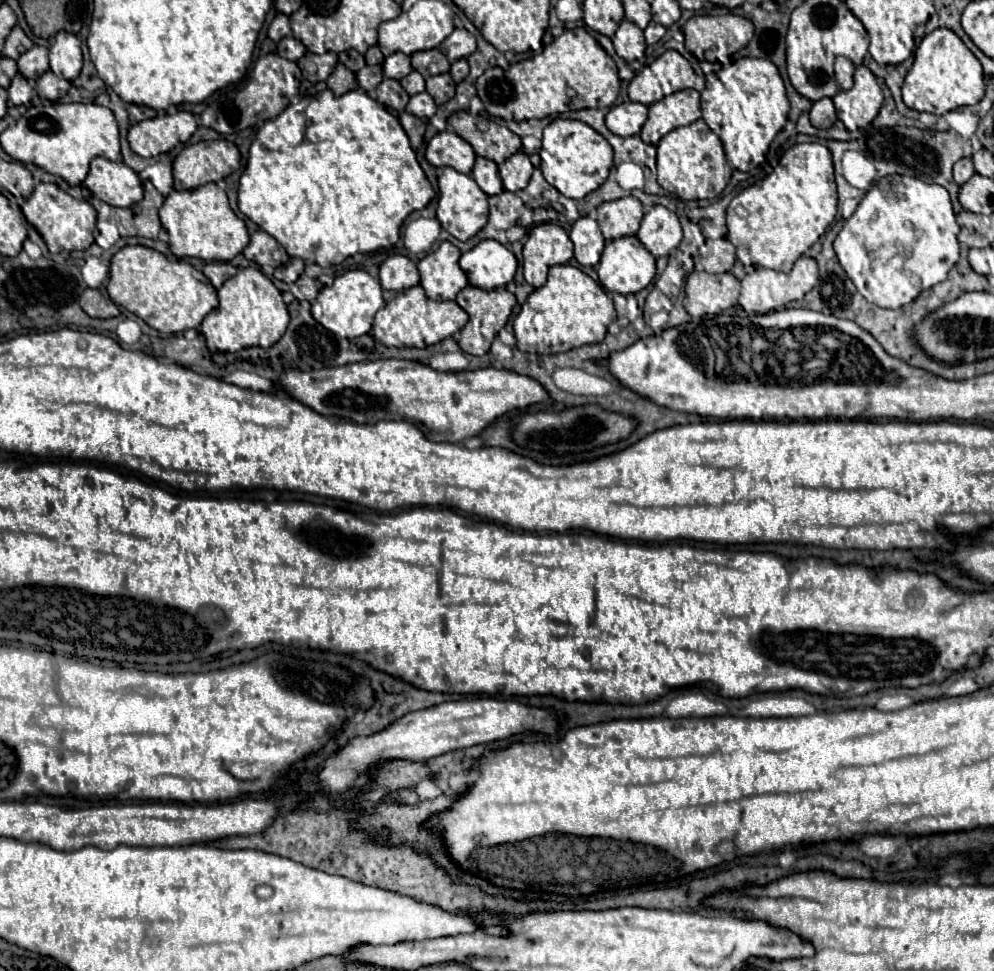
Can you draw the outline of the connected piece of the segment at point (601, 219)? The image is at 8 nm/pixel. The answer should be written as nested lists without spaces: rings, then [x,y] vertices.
[[[624,196],[612,202],[604,202],[596,210],[598,226],[606,238],[606,242],[634,236],[644,218],[644,206],[634,196]]]

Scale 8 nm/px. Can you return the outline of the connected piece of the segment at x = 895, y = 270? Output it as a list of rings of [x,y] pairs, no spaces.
[[[884,176],[880,178],[862,198],[856,212],[846,220],[844,228],[834,240],[834,250],[840,266],[846,270],[848,278],[854,282],[858,292],[872,304],[880,308],[900,308],[912,302],[922,290],[928,290],[946,280],[950,268],[958,262],[958,232],[960,226],[954,218],[950,194],[938,184],[926,184],[912,176]]]

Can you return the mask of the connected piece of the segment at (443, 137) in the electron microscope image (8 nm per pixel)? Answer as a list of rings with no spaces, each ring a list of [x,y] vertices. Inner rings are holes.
[[[444,130],[444,132],[438,132],[428,142],[426,160],[432,166],[450,166],[458,172],[470,174],[474,168],[476,154],[474,154],[472,146],[466,140],[462,140],[456,132]]]

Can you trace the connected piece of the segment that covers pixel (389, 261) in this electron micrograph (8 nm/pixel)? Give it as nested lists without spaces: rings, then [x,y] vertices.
[[[394,254],[386,258],[380,266],[380,282],[384,290],[406,290],[420,284],[420,274],[416,262],[408,256]]]

